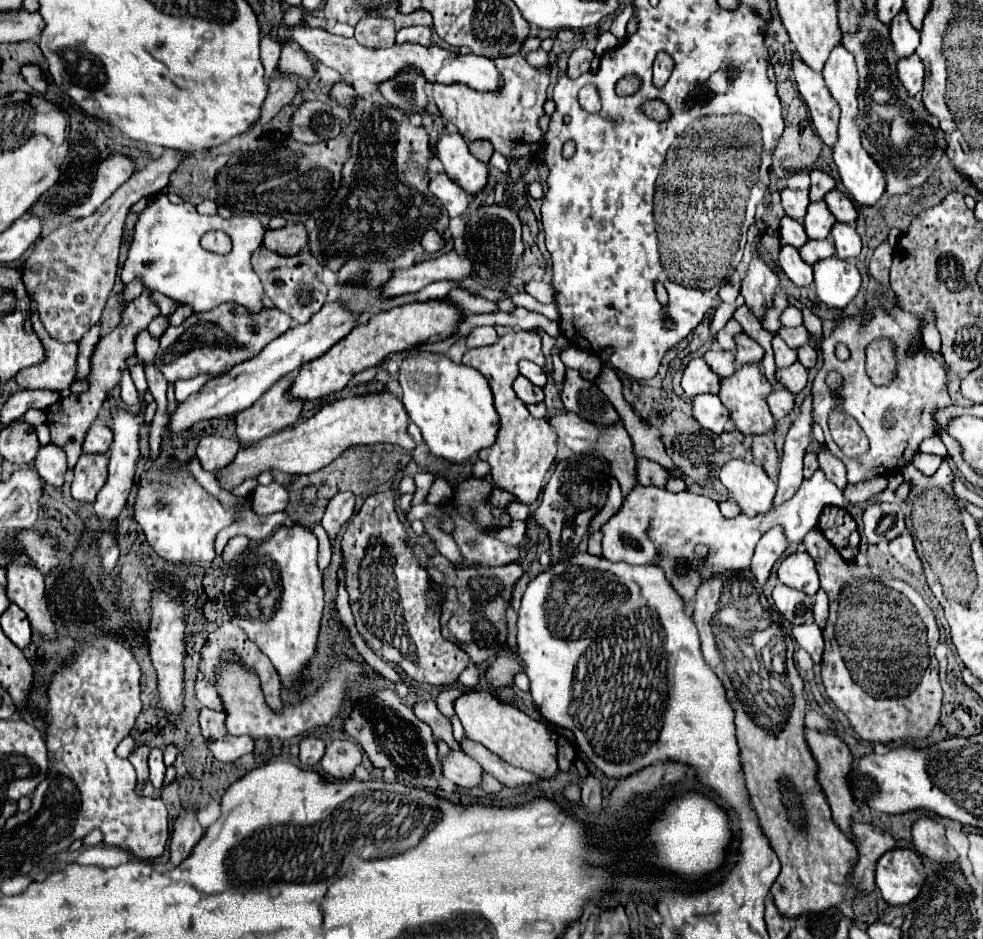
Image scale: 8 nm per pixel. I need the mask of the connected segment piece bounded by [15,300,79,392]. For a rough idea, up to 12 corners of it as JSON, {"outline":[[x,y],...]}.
{"outline":[[31,300],[45,362],[15,376],[23,390],[61,392],[77,374],[79,342],[49,338]]}

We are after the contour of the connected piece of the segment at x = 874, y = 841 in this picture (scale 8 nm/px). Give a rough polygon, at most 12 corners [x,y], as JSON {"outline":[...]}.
{"outline":[[853,824],[859,862],[853,880],[875,890],[877,858],[897,848],[897,840],[873,824]]}

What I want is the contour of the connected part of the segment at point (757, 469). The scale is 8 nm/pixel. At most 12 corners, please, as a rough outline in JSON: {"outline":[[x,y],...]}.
{"outline":[[723,464],[719,480],[743,514],[773,508],[777,486],[759,464]]}

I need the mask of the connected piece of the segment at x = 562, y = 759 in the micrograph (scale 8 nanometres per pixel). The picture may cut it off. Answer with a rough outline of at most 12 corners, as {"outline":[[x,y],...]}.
{"outline":[[567,738],[557,740],[557,764],[569,770],[575,760],[573,746]]}

